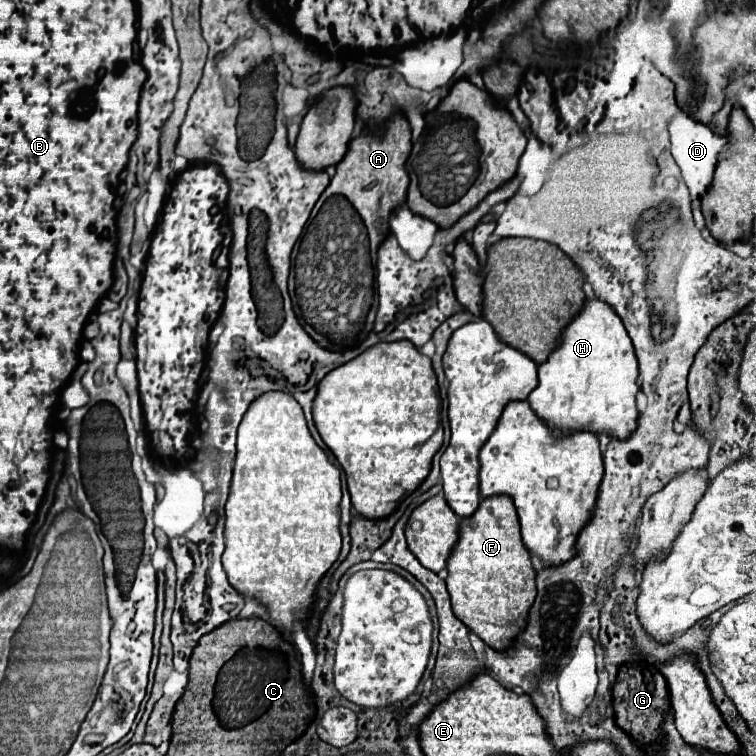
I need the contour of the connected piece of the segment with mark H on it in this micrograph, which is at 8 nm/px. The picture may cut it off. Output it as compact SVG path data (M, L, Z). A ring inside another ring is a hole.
M589 296L583 310L565 328L559 348L551 352L545 364L539 366L539 384L529 394L527 402L531 410L541 420L545 420L549 428L553 428L557 436L565 436L573 432L593 432L597 436L607 434L609 438L615 436L617 440L627 440L637 430L637 418L639 418L639 410L635 406L635 396L639 392L637 376L639 376L639 368L637 368L635 350L629 334L623 328L621 318L613 310L609 310L605 302Z

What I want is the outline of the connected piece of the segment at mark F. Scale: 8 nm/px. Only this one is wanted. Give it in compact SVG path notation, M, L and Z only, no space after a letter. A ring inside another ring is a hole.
M499 496L499 498L481 500L479 510L469 520L463 520L461 532L459 532L459 542L455 544L455 548L453 548L453 552L447 560L447 570L449 570L447 590L451 594L453 614L471 632L475 632L489 648L493 648L497 652L503 652L515 642L515 638L519 636L519 632L527 624L529 608L531 608L531 604L537 596L535 570L533 570L533 564L531 564L531 556L525 550L525 544L521 540L519 518L517 518L517 512L515 512L515 506L513 506L511 498ZM469 520L477 522L477 526L475 528L467 526Z

